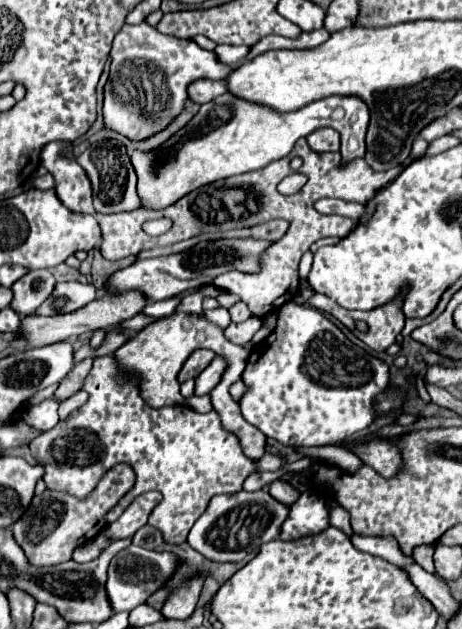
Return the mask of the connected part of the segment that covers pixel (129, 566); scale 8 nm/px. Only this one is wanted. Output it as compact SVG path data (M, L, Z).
M130 545L128 549L114 555L108 567L108 581L106 581L106 591L112 603L112 611L114 613L132 611L136 605L146 603L150 593L154 593L160 585L164 585L164 581L174 573L176 565L178 565L178 557L174 553L148 551L138 545Z

